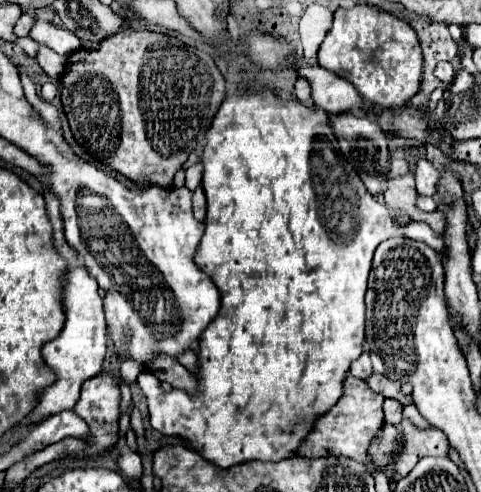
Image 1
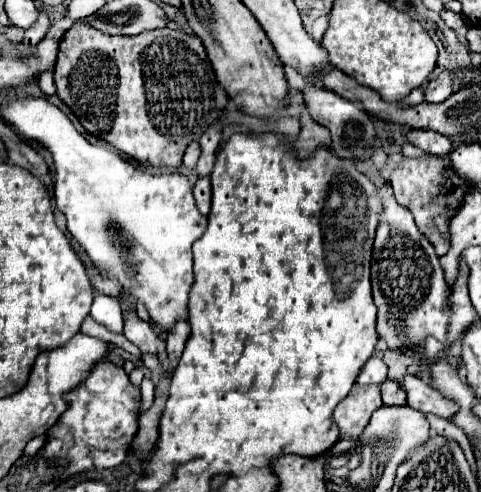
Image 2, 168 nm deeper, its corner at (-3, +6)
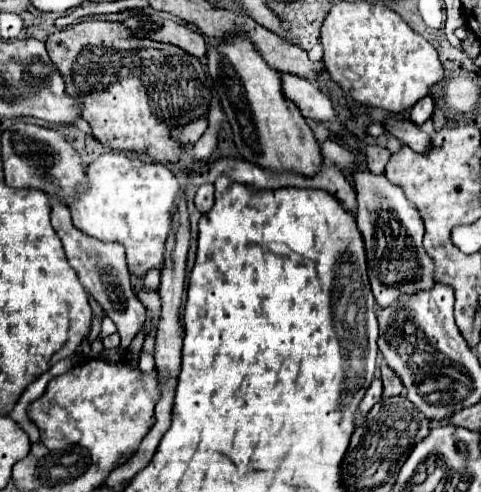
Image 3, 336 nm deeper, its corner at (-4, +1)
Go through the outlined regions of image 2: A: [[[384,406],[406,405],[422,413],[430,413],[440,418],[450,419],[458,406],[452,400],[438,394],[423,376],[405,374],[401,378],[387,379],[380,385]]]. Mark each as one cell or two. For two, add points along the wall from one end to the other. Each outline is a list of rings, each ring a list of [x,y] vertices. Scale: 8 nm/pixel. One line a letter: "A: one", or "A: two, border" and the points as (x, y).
A: two, border (396, 379), (404, 389), (406, 404)

